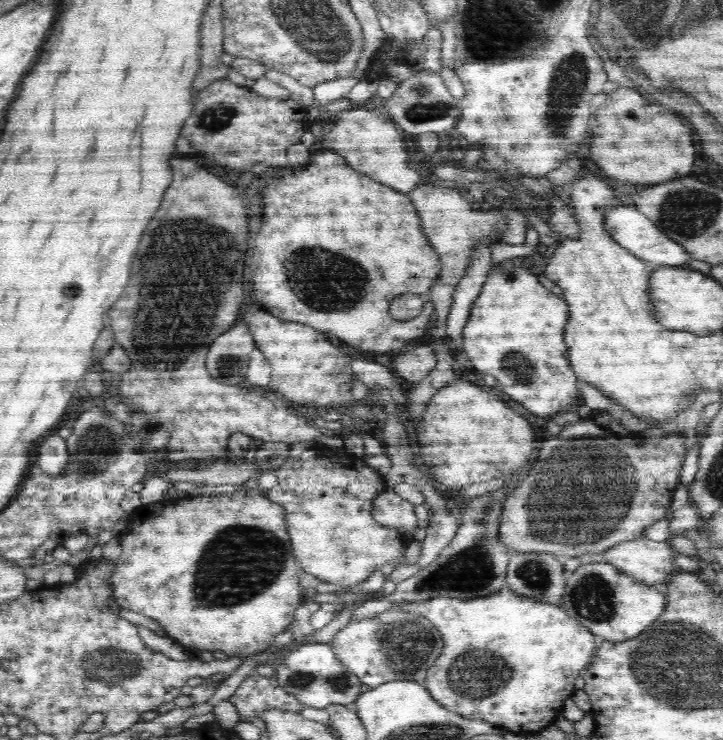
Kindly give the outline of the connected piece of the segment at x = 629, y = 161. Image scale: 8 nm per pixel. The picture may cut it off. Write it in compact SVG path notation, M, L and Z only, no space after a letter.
M618 88L608 94L608 100L595 114L596 126L592 132L594 148L590 149L590 157L596 160L596 166L600 166L599 170L606 172L606 176L630 184L656 184L686 176L690 172L696 158L690 134L692 130L684 126L676 114L664 110L662 106L650 104L632 88Z

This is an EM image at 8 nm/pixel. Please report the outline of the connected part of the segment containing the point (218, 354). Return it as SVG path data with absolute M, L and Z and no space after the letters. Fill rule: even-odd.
M238 319L232 330L224 332L226 336L220 336L208 350L208 360L206 366L210 370L210 374L214 378L222 378L224 376L224 366L232 364L232 358L238 360L238 374L244 376L246 374L246 364L249 362L249 356L256 348L253 342L252 331L248 330L248 325ZM224 354L230 354L230 360L222 360Z

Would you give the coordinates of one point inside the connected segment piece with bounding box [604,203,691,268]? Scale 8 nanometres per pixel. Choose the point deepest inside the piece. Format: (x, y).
(628, 226)

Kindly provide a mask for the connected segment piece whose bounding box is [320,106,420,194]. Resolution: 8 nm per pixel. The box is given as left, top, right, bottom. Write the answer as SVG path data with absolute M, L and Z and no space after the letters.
M356 106L356 110L352 112L350 110L342 112L334 130L327 130L323 134L324 140L320 140L320 146L328 150L336 150L356 172L372 176L374 180L407 194L418 186L420 175L416 169L408 166L408 154L398 136L398 129L390 119L386 120L384 116L378 116L372 110L364 110Z

